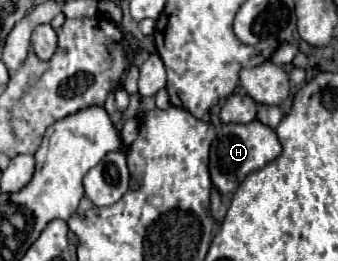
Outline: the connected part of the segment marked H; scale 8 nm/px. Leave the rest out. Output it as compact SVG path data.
M253 120L247 124L221 124L211 144L211 158L209 158L211 180L221 194L231 194L249 172L263 168L279 154L281 154L281 142L275 130L261 124L259 120Z

